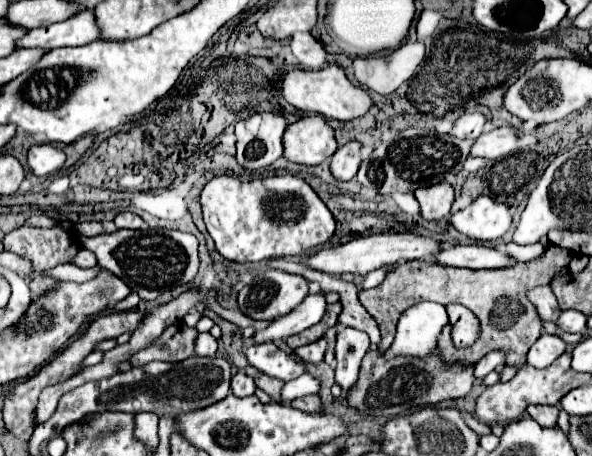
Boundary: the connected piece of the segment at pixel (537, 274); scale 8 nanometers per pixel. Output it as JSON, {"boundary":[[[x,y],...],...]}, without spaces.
{"boundary":[[[550,244],[548,250],[536,260],[518,262],[512,268],[500,268],[500,270],[470,270],[470,268],[442,266],[424,260],[410,260],[392,266],[382,284],[378,284],[372,290],[362,290],[358,298],[362,306],[368,310],[368,314],[378,322],[378,328],[382,332],[382,340],[378,342],[380,352],[390,348],[402,312],[422,300],[432,300],[438,304],[462,304],[470,308],[480,320],[478,340],[466,348],[452,348],[450,335],[452,328],[446,325],[438,336],[438,348],[443,360],[452,360],[452,362],[458,360],[462,364],[472,364],[492,350],[504,350],[508,354],[506,366],[522,366],[526,364],[526,354],[530,346],[542,334],[542,320],[536,314],[534,306],[528,302],[526,290],[540,284],[550,284],[552,276],[564,266],[568,266],[570,260],[572,260],[570,250],[562,250],[560,246],[554,244]]]}

